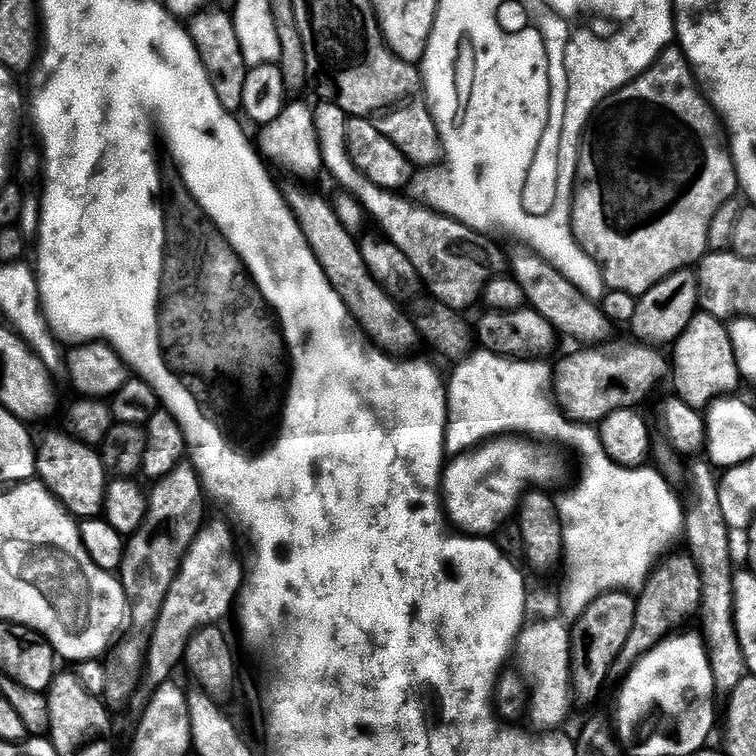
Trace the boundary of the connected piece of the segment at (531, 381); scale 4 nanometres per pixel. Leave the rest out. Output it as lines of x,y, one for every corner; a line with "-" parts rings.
477,351
473,353
468,359
461,361
455,368
457,368
450,380
450,386
447,385
446,391
448,393
448,424
445,432
445,451
452,456
463,455
465,452
485,443
489,439
501,437
503,434
523,434
534,438
540,438
540,420
554,420
558,414
557,405
552,401
552,396
548,387
545,387
547,382
550,382
550,372
544,366
533,366
529,361
509,360
507,357
494,356
487,354
485,351

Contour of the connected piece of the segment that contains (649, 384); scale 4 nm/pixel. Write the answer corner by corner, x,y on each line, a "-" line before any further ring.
633,343
633,348
628,348
625,352
604,352
608,350
576,350
573,356
568,356
560,365
554,368
554,400
559,411
563,413
569,421
579,422
585,426
599,425
601,420
605,420
610,414
614,414
623,408
636,408
640,406
644,398
655,388
660,379
665,379
669,371
670,364
663,356
663,351
646,343

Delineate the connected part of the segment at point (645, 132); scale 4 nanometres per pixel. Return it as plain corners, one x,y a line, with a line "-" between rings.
669,46
641,76
635,76
629,84
607,96
588,121
584,139
580,141
580,161
576,167
576,186
572,193
572,233
576,235
576,241
582,251
600,267
605,285
611,291
625,292
639,298
675,272
699,265
709,251
710,222
714,222
723,204
728,204
734,199
739,188
736,163
732,161
729,137
722,134
722,121
716,109
708,103
707,96
698,87
696,75
692,73
692,67
684,51
679,46

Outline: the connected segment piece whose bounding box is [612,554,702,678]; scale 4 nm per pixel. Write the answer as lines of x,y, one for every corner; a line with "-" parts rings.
691,555
666,558
653,569
643,588
636,596
636,613
634,614
634,630
630,630
630,638
626,638
626,646
622,646
622,654
612,667
612,676
627,677
628,672
644,657
653,652
663,640
673,635
688,619
695,617
700,610
702,598
702,578
698,574
698,566

